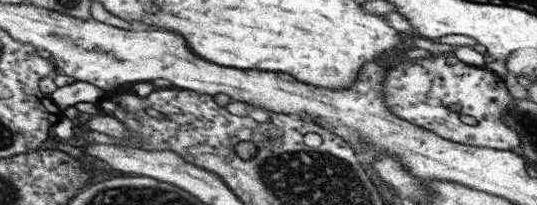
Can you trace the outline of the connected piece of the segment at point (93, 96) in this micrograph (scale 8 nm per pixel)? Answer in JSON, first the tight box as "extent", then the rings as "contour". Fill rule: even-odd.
{"extent":[49,80,104,111],"contour":[[[75,80],[71,84],[57,87],[49,95],[49,102],[63,111],[65,108],[75,105],[75,103],[97,104],[103,93],[104,90],[99,89],[99,87]]]}

